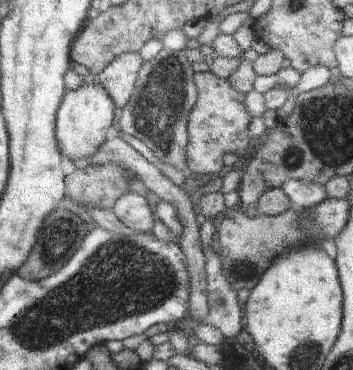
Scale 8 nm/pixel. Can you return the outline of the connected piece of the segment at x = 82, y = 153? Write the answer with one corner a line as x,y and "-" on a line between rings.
96,77
86,78
81,88
69,90
60,105
55,133
58,135
59,147
64,159
83,164
86,157
94,155
106,140
106,132
114,122
114,105
107,91
98,85

